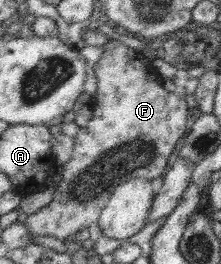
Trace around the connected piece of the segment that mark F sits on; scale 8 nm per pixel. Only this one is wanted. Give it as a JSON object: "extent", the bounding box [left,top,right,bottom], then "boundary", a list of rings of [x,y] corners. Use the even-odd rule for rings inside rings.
{"extent":[24,38,188,241],"boundary":[[[110,38],[102,45],[102,57],[94,65],[92,73],[97,80],[96,94],[92,97],[94,107],[92,119],[81,127],[76,134],[72,157],[63,167],[63,177],[57,184],[56,191],[48,206],[28,217],[24,217],[24,225],[36,236],[50,236],[64,241],[78,235],[80,230],[90,227],[99,221],[108,199],[116,188],[126,181],[136,178],[160,180],[176,143],[186,133],[188,127],[188,105],[183,96],[166,91],[162,85],[163,78],[156,75],[152,59],[142,53],[126,47],[118,40]]]}

